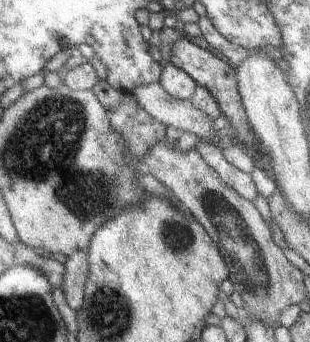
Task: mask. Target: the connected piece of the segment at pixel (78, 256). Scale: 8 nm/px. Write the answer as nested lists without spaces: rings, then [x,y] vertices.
[[[87,250],[73,251],[62,265],[64,269],[59,289],[63,292],[67,307],[77,311],[83,301],[83,286],[88,268]]]

